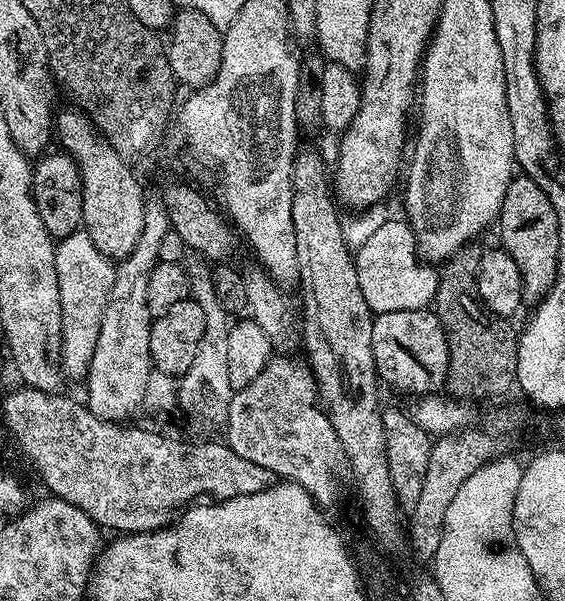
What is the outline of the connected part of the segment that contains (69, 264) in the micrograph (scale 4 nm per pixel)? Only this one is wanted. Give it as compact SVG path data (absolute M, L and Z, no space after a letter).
M81 229L70 233L56 243L54 265L58 269L58 297L62 305L62 341L60 342L60 365L69 380L83 380L88 374L88 366L94 357L94 349L98 345L98 335L102 333L102 319L106 313L106 305L110 301L110 291L114 289L116 267L113 260L98 250L94 241L90 241L87 231Z

